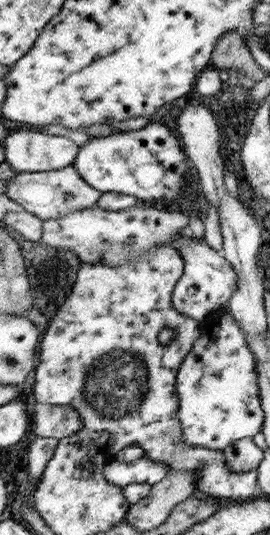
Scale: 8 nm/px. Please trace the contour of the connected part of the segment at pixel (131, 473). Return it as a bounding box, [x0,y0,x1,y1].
[103,455,171,487]

